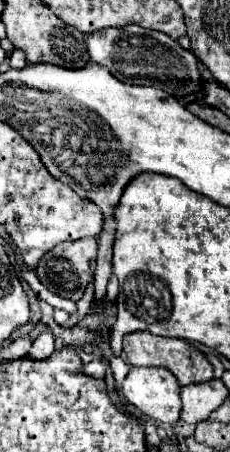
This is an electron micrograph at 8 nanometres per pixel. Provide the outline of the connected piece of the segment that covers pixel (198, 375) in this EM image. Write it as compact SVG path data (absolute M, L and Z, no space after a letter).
M135 332L135 334L125 336L123 352L127 354L127 360L131 366L163 366L163 368L171 370L181 386L201 384L201 382L209 382L213 378L213 366L207 362L207 358L199 350L191 348L187 340L161 338L161 336L149 334L149 332Z

